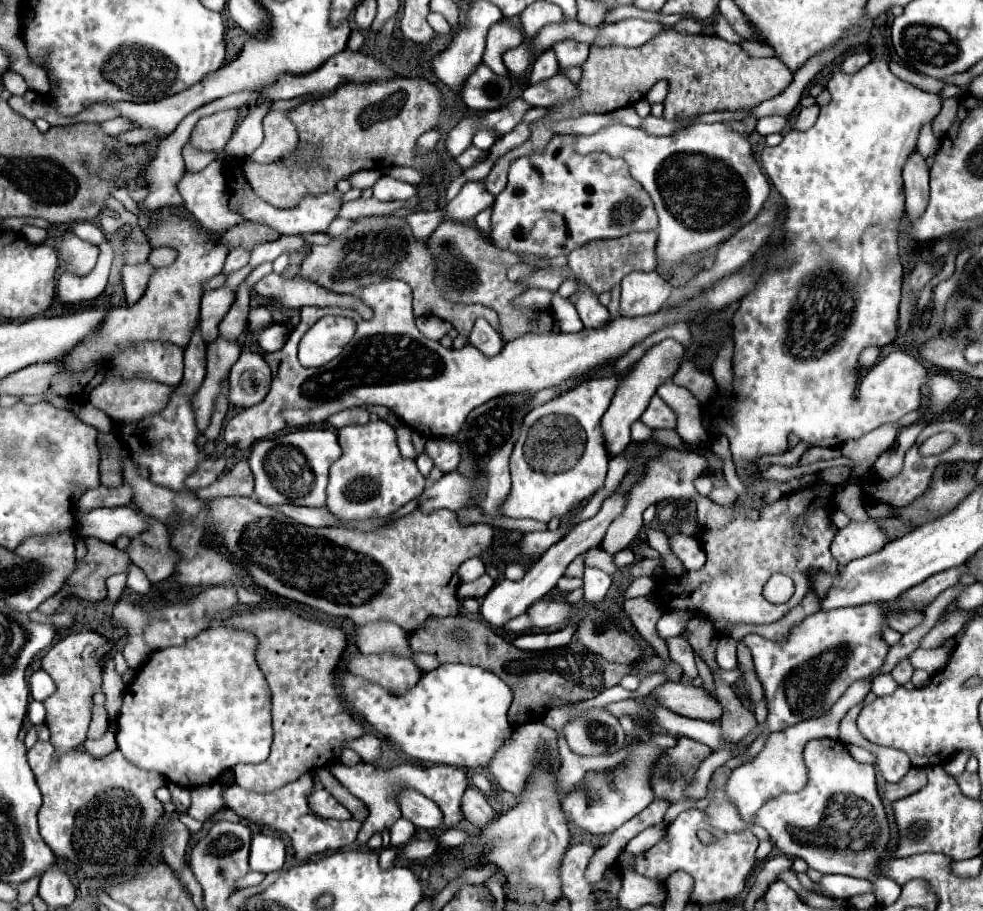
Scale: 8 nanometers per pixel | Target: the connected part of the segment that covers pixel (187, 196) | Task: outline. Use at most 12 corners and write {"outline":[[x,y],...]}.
{"outline":[[220,161],[178,183],[188,209],[208,233],[246,221],[228,209]]}

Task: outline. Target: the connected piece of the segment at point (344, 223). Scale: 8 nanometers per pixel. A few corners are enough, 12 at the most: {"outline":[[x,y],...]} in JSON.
{"outline":[[337,218],[327,234],[339,235],[351,227],[353,220]]}

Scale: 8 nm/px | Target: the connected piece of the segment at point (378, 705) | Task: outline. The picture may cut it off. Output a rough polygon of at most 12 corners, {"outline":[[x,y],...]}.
{"outline":[[440,665],[390,695],[344,671],[348,703],[412,759],[484,767],[512,691]]}

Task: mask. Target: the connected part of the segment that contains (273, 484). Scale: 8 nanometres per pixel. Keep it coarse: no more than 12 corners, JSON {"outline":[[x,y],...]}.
{"outline":[[330,429],[260,439],[256,499],[326,505],[340,457]]}

